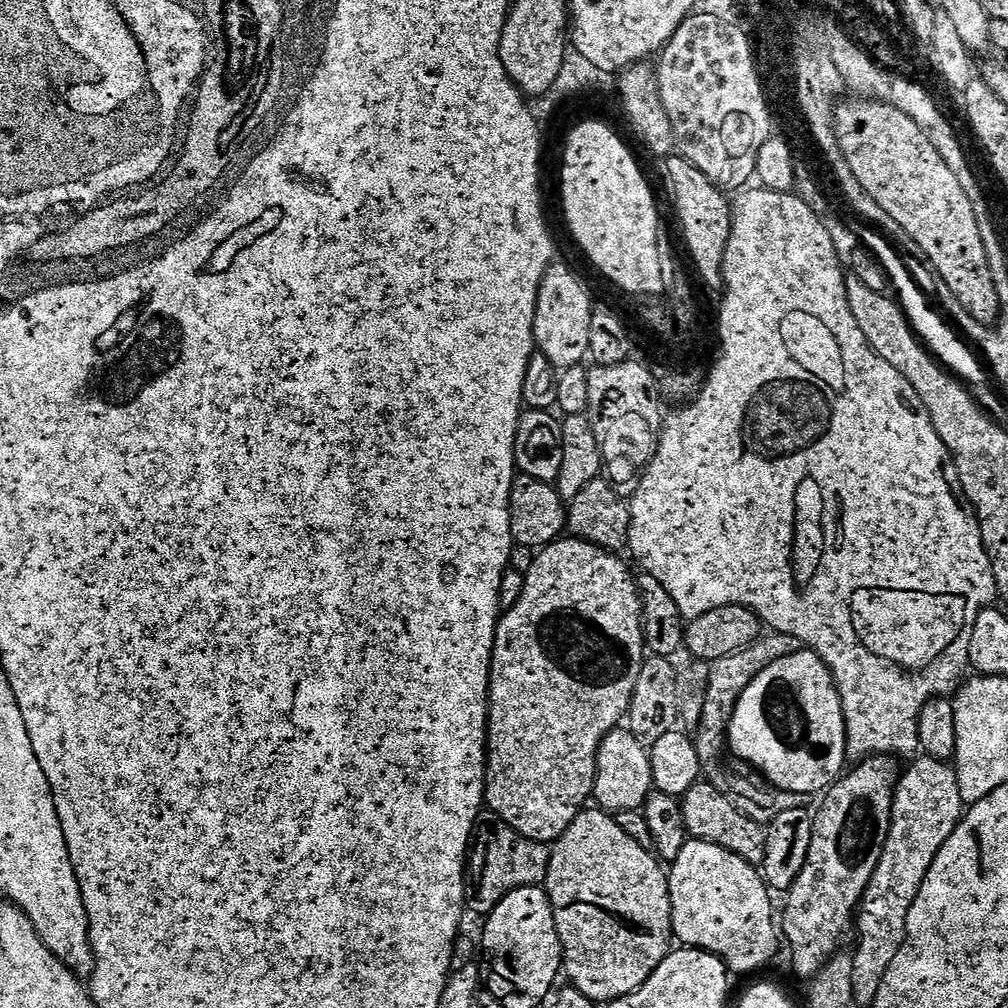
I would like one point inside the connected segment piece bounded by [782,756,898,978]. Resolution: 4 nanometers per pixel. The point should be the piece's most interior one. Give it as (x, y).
(852, 825)

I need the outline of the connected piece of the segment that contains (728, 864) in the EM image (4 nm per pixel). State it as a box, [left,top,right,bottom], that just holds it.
[668,838,778,974]

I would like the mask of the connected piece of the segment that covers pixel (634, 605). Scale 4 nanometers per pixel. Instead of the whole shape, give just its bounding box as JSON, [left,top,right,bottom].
[486,538,646,845]

